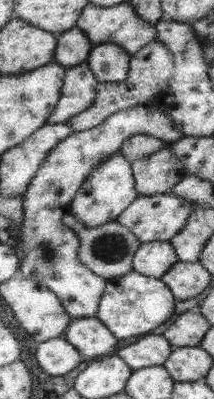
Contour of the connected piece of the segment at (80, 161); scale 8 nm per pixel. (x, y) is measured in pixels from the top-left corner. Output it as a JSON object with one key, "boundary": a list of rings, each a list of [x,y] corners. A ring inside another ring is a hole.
{"boundary":[[[153,102],[114,113],[101,125],[74,132],[59,142],[47,155],[45,163],[23,195],[25,217],[19,241],[25,252],[25,260],[21,261],[19,274],[50,288],[72,318],[96,317],[109,281],[81,263],[78,233],[63,223],[62,219],[70,213],[75,196],[89,178],[91,170],[119,153],[127,138],[139,134],[151,135],[172,145],[184,136],[174,126],[173,120]]]}

